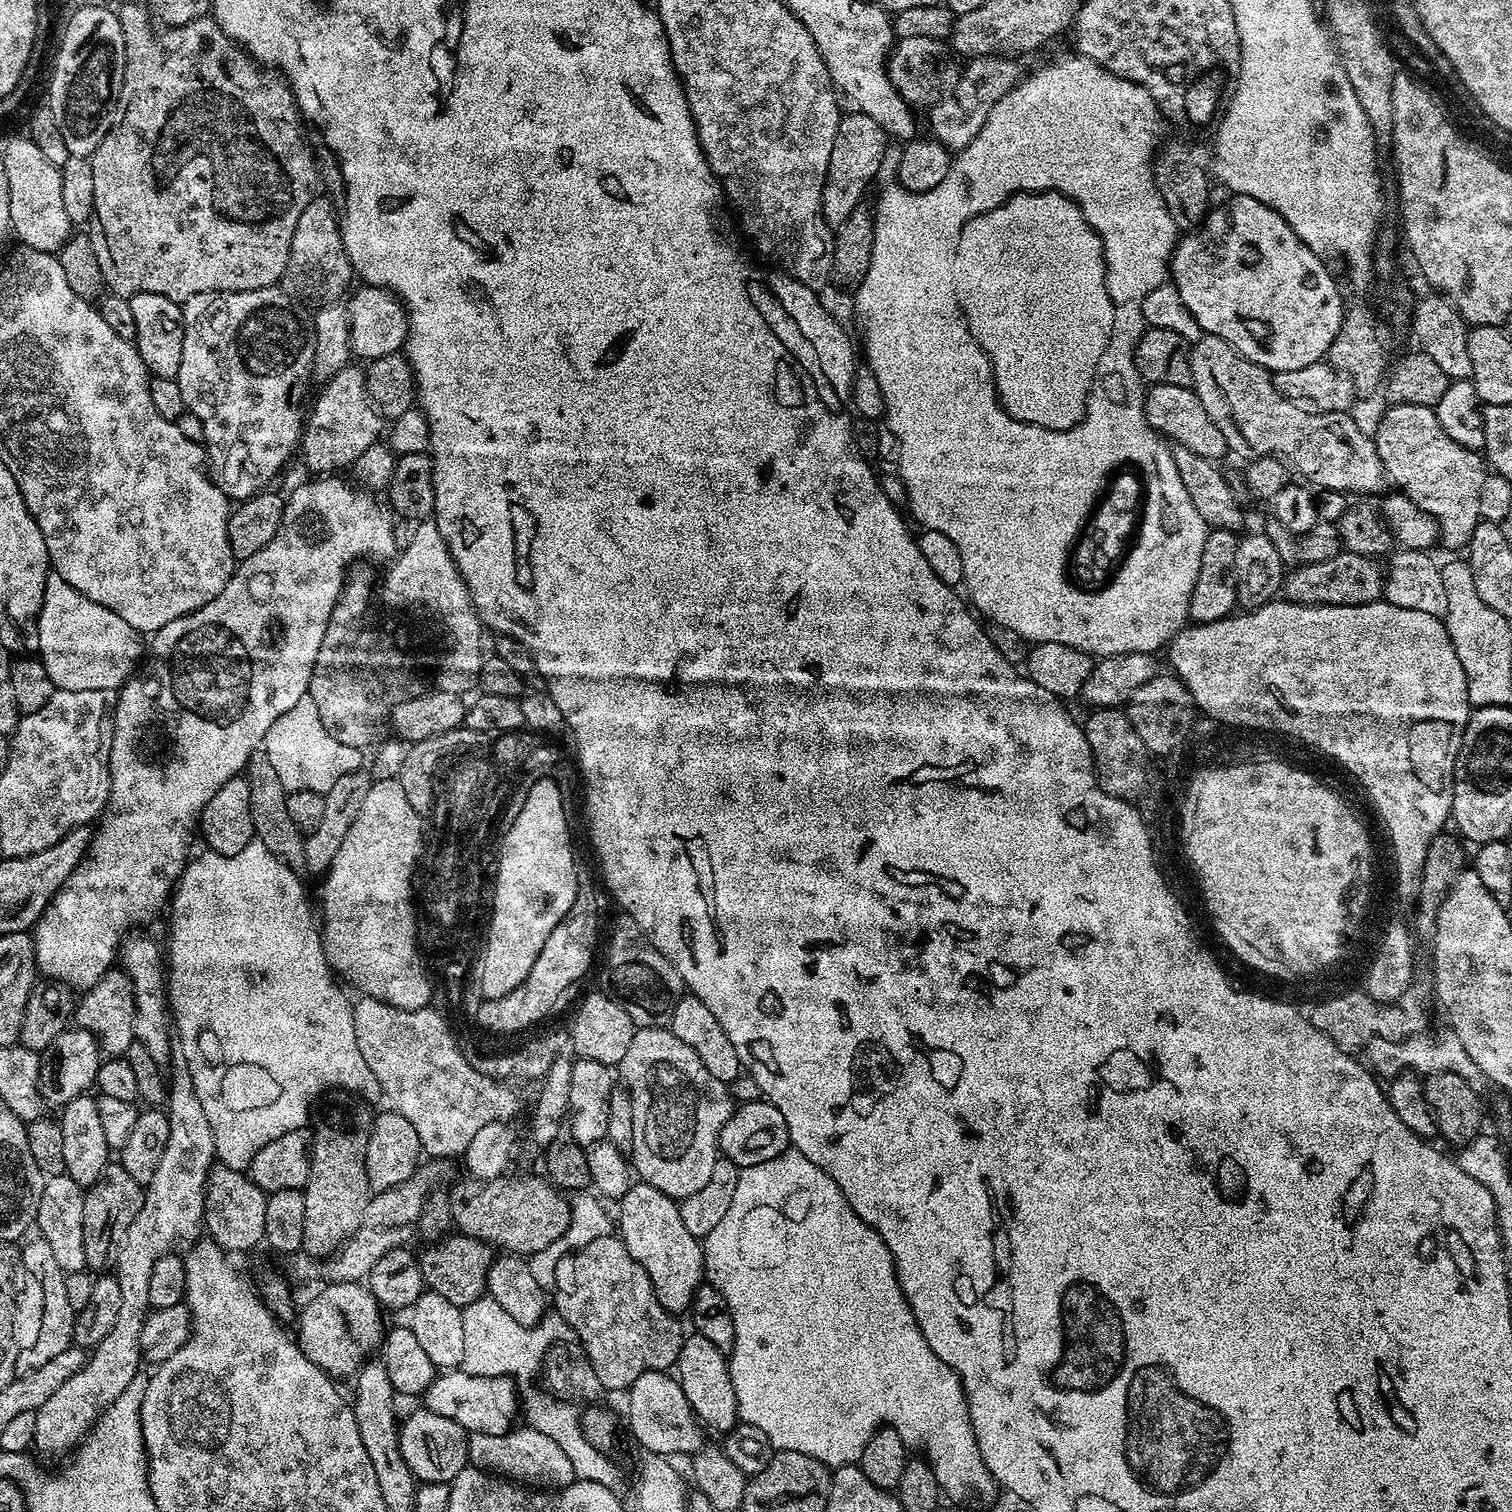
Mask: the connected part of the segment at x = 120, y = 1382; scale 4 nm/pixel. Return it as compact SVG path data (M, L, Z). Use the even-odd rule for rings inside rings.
M179 1046L173 1047L170 1057L171 1068L166 1101L170 1138L166 1138L166 1150L162 1150L162 1159L158 1162L158 1170L154 1170L154 1178L150 1178L150 1182L144 1188L142 1210L138 1210L134 1222L126 1226L126 1238L122 1238L122 1246L118 1246L118 1258L114 1269L118 1291L122 1294L122 1306L118 1306L118 1318L110 1334L106 1334L106 1338L102 1338L102 1342L98 1342L91 1349L84 1365L74 1374L70 1374L70 1378L66 1378L66 1382L62 1382L62 1386L58 1386L58 1390L54 1390L54 1394L50 1394L44 1405L35 1411L36 1425L32 1442L35 1451L45 1452L48 1456L60 1456L68 1451L71 1453L87 1436L89 1428L112 1405L114 1398L118 1398L118 1394L122 1394L122 1390L126 1390L126 1386L130 1386L130 1382L141 1371L140 1331L144 1325L144 1317L150 1311L150 1270L154 1268L154 1262L158 1262L158 1258L162 1258L167 1252L176 1252L179 1244L191 1245L204 1228L204 1187L208 1181L208 1171L217 1163L214 1130L210 1130L210 1122L206 1119L206 1110L202 1110L202 1102L198 1102L198 1094L194 1090L194 1078L190 1078L186 1054L182 1054Z

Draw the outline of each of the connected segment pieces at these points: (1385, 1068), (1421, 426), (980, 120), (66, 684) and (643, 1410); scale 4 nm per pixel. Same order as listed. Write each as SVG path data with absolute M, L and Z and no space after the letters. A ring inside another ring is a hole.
M1444 1028L1433 1040L1430 1034L1420 1033L1408 1039L1392 1040L1375 1036L1364 1047L1367 1065L1373 1073L1384 1080L1391 1080L1399 1076L1403 1071L1415 1070L1419 1075L1425 1076L1430 1073L1450 1072L1470 1082L1473 1089L1481 1091L1485 1087L1484 1075L1478 1070L1474 1060L1467 1054L1466 1048L1458 1039L1452 1029Z
M1393 404L1385 407L1380 421L1376 424L1374 439L1378 458L1382 458L1385 477L1392 480L1397 489L1414 502L1426 514L1434 518L1440 531L1438 540L1448 548L1467 549L1474 530L1482 519L1480 514L1480 499L1482 498L1482 484L1486 475L1486 460L1479 451L1458 446L1442 426L1438 426L1435 408L1426 406L1410 406L1409 404Z
M1004 54L978 56L963 65L956 87L945 95L948 96L945 100L940 100L933 106L932 113L928 116L929 122L932 123L931 135L939 144L946 145L949 150L959 150L974 142L974 138L978 138L978 130L982 130L998 98L1002 98L1022 79L1022 71L1020 72L1019 66L1012 60L1015 59Z
M49 571L42 598L42 610L38 614L36 652L42 666L46 666L46 674L50 674L53 689L102 690L107 693L119 689L124 681L137 671L145 655L146 644L145 641L143 644L140 640L143 640L141 633L136 632L134 626L130 626L130 622L118 618L114 610L106 610L106 606L98 606L98 602L90 602L90 598L78 594L78 590L74 590L74 586L67 584L57 572Z
M647 1371L635 1379L627 1389L628 1420L635 1440L651 1455L662 1455L666 1458L674 1454L691 1455L703 1445L702 1431L695 1412L689 1406L679 1381L668 1372Z

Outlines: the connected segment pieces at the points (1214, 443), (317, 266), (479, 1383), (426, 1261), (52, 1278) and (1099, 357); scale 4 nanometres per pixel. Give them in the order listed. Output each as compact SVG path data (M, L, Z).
M1153 384L1144 393L1144 413L1149 429L1159 432L1165 441L1186 446L1193 454L1202 454L1206 462L1219 461L1219 456L1229 455L1230 449L1222 430L1214 426L1214 418L1206 414L1206 406L1189 386Z
M317 195L306 210L302 210L298 226L294 226L294 238L290 238L290 258L282 281L284 293L293 301L301 300L304 304L335 304L349 291L351 280L354 280L354 273L342 242L337 209L326 197Z
M444 1370L422 1393L423 1407L458 1422L465 1432L502 1435L513 1427L518 1402L517 1387L507 1376L472 1376L461 1370Z
M449 1234L439 1242L432 1242L427 1245L428 1248L423 1253L419 1253L420 1273L424 1279L427 1291L442 1294L442 1298L447 1298L449 1302L454 1302L454 1306L458 1306L463 1310L468 1304L481 1299L485 1295L488 1287L488 1270L494 1259L494 1248L491 1244L485 1244L483 1240L474 1238L473 1236L465 1236L463 1234Z
M42 1238L35 1239L20 1248L20 1263L29 1281L33 1280L35 1276L40 1276L39 1282L42 1282L44 1296L42 1296L40 1312L34 1312L34 1316L23 1325L25 1329L33 1332L29 1334L28 1341L20 1344L20 1353L16 1356L16 1371L20 1374L50 1362L50 1358L58 1358L58 1354L62 1354L62 1350L66 1350L73 1343L74 1311L66 1296L66 1282L64 1281L66 1273L58 1266L54 1254L50 1254L50 1242L46 1242Z
M1062 192L1046 196L1028 196L1018 198L1010 204L1008 198L1002 198L990 208L984 208L972 214L964 228L960 230L953 257L951 258L951 289L956 311L964 323L964 330L972 344L980 349L980 355L988 363L988 375L992 384L992 399L1000 412L1026 416L1040 422L1052 422L1060 430L1076 430L1088 424L1088 408L1092 408L1092 396L1100 396L1100 364L1108 356L1108 348L1113 348L1112 337L1115 336L1116 312L1118 298L1109 279L1108 249L1104 234L1088 219L1084 204L1072 196L1066 198Z

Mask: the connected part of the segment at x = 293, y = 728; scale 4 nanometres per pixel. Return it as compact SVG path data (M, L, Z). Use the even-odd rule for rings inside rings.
M310 695L298 698L298 702L270 730L264 739L262 750L270 758L278 778L282 778L282 786L289 792L310 790L321 794L328 792L342 774L361 771L361 749L346 746L346 742L338 742L326 726L322 726L322 718L318 718L318 706L314 706L314 698Z

